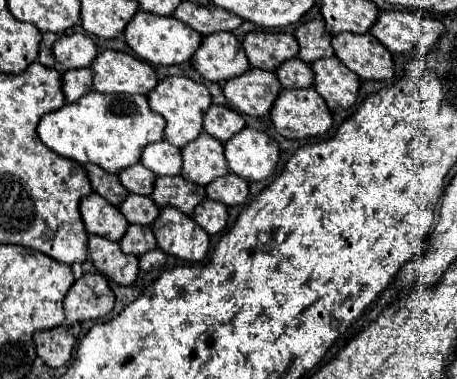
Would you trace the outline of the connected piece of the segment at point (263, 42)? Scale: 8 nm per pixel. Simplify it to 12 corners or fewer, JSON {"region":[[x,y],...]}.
{"region":[[251,31],[243,49],[251,67],[275,71],[297,55],[287,33]]}

